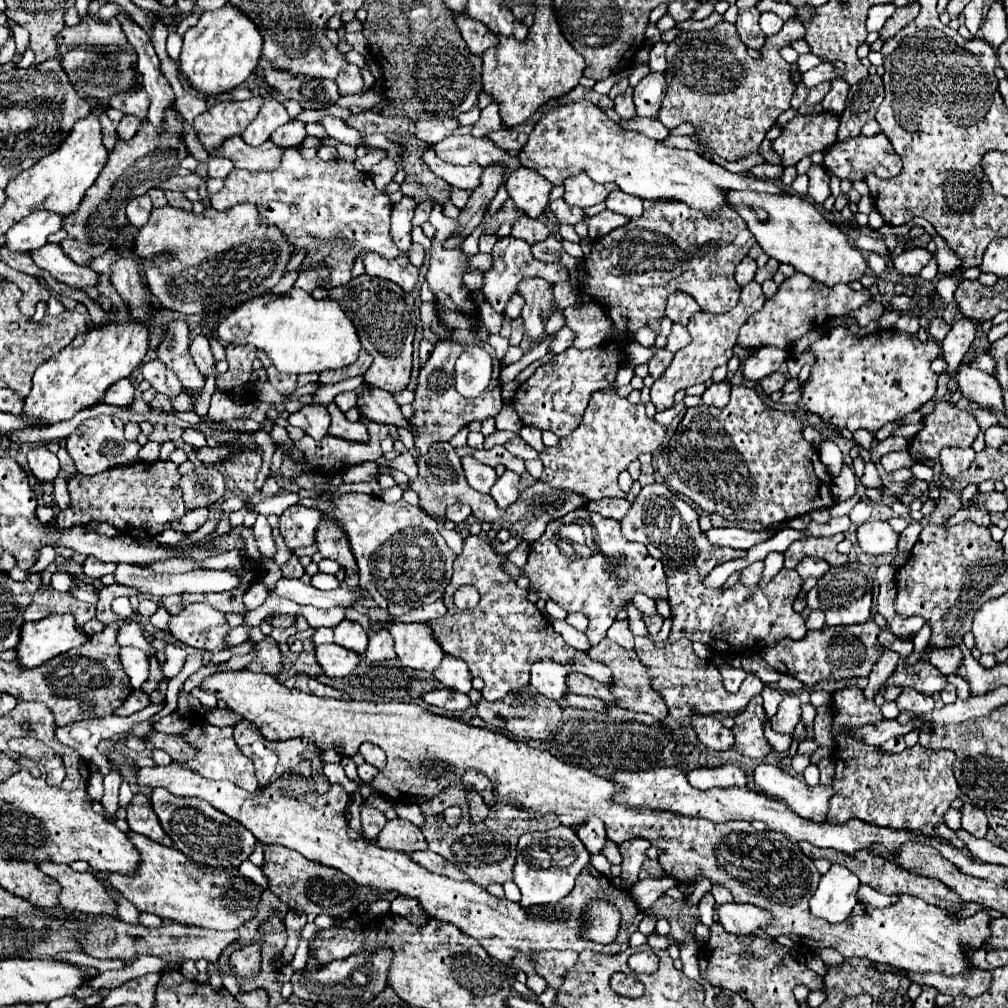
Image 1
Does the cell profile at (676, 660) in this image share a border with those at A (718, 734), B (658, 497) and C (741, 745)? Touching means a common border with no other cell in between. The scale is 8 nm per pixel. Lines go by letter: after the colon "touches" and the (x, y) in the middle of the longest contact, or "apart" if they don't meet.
A: touches (698, 712)
B: touches (674, 642)
C: touches (749, 700)

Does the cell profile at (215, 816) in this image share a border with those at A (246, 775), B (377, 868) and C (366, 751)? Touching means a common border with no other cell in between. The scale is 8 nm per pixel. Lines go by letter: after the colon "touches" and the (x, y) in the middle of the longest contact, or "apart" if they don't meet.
A: apart
B: touches (216, 808)
C: apart

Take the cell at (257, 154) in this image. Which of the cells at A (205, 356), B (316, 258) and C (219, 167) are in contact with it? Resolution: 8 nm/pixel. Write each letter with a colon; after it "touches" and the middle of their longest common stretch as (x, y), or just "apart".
A: apart
B: touches (262, 170)
C: touches (225, 156)

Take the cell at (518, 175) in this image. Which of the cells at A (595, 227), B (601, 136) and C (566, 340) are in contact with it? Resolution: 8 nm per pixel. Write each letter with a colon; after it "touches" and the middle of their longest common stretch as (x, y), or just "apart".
A: apart
B: touches (539, 174)
C: apart

